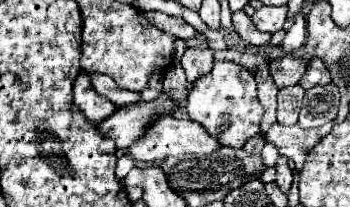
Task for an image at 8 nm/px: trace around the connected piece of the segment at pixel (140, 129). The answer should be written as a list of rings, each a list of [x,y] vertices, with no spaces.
[[[164,93],[152,101],[152,103],[136,103],[118,109],[112,117],[104,119],[102,123],[96,125],[104,137],[110,137],[118,149],[128,149],[146,129],[146,125],[160,113],[172,113],[174,105],[172,99],[166,97]]]

